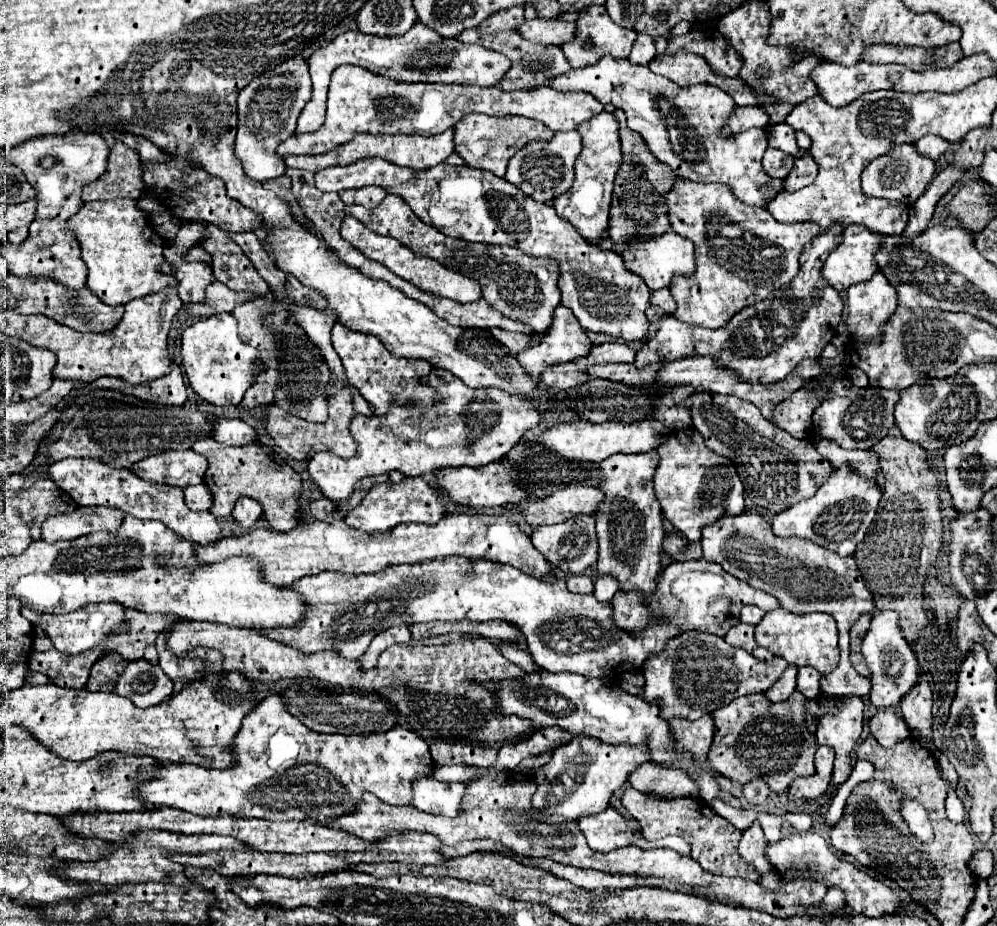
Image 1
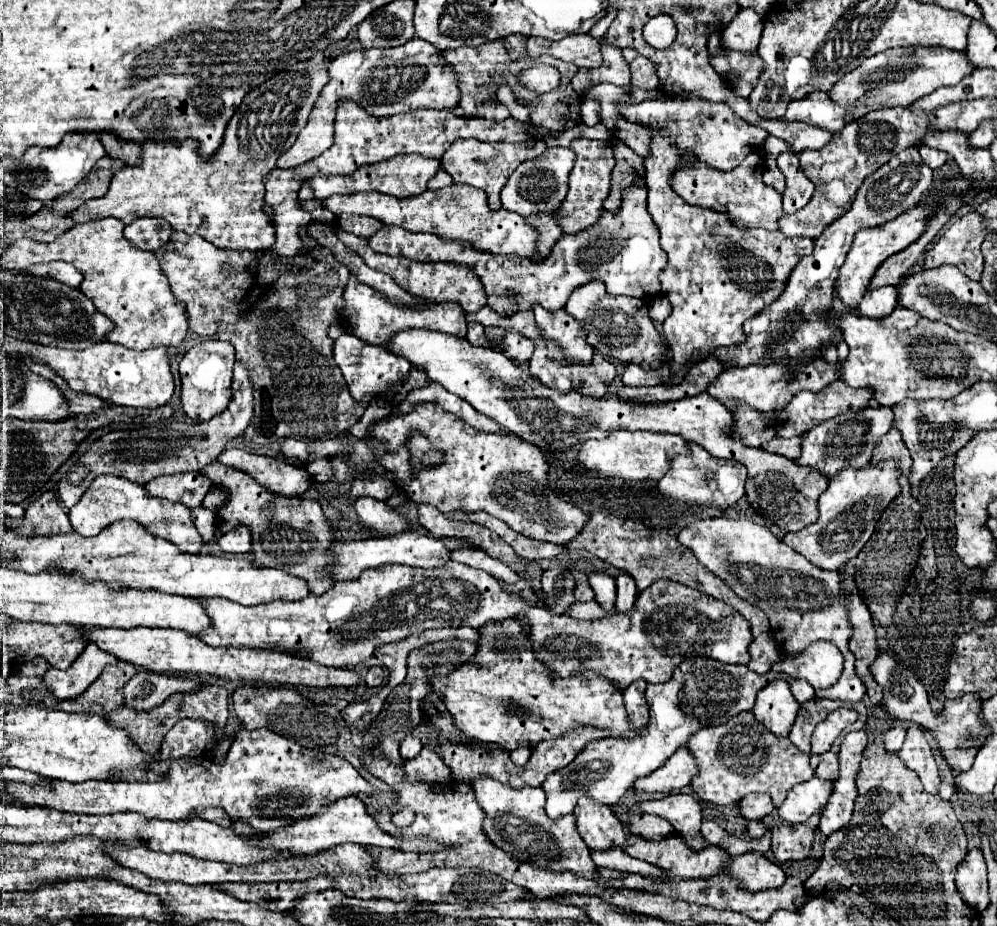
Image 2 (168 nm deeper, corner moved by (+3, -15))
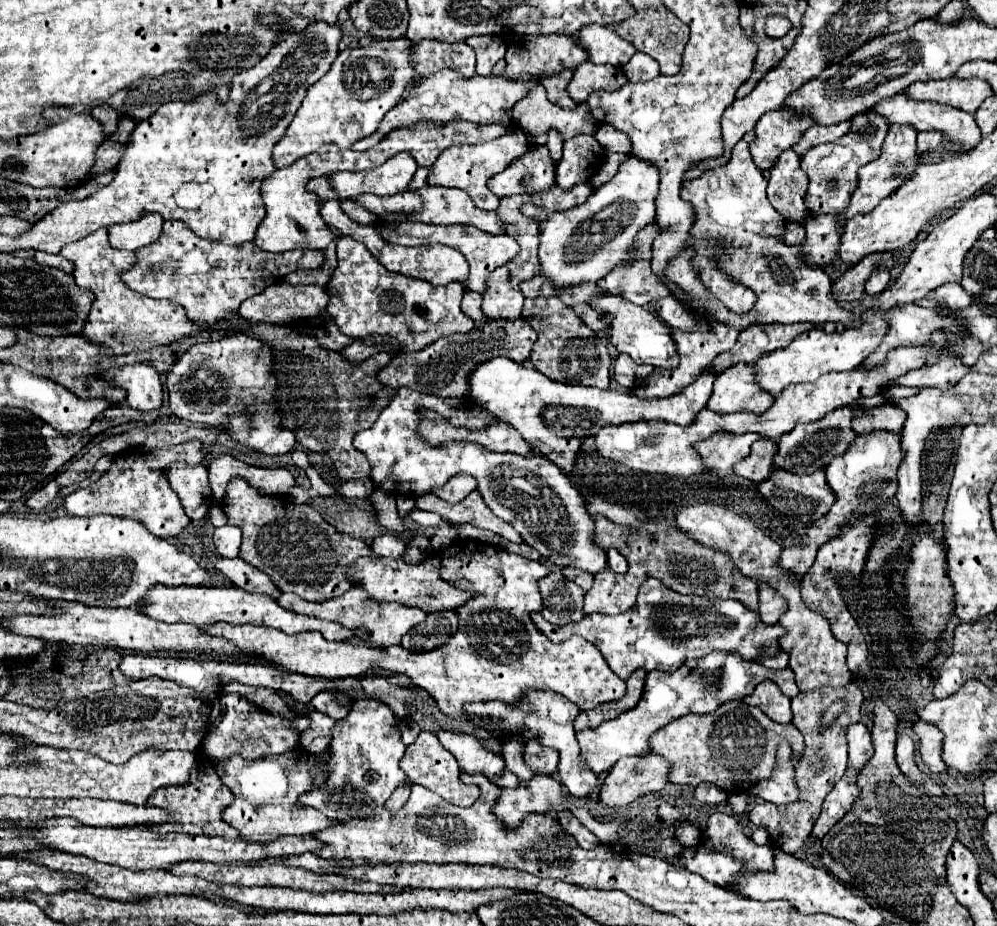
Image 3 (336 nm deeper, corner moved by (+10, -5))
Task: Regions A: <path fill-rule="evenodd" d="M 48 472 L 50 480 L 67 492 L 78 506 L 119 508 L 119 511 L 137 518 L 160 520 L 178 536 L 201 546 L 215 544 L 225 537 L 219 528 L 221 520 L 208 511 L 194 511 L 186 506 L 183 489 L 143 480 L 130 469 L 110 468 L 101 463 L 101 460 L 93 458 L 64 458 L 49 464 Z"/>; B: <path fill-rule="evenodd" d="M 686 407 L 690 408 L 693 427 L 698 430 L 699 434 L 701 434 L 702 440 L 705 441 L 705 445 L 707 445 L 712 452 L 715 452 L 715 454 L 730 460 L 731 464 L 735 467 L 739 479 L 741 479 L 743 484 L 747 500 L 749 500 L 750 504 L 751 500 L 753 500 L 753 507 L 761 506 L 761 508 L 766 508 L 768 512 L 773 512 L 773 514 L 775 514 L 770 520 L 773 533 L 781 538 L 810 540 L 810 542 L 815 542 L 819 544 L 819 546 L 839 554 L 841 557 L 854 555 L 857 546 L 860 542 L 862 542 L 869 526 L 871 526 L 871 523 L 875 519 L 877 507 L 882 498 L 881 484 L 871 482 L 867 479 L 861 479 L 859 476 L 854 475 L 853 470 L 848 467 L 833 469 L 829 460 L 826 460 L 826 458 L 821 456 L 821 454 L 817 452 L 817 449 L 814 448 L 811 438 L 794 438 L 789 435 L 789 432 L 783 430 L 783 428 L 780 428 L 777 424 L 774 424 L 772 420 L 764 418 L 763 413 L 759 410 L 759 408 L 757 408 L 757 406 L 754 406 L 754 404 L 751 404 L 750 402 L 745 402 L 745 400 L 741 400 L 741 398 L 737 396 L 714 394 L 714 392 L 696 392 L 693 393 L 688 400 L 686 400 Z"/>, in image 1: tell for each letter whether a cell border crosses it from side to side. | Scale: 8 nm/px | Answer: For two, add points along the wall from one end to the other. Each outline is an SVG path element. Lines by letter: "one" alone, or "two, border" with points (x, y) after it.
A: one
B: two, border (834, 469), (816, 489), (815, 493), (775, 514)

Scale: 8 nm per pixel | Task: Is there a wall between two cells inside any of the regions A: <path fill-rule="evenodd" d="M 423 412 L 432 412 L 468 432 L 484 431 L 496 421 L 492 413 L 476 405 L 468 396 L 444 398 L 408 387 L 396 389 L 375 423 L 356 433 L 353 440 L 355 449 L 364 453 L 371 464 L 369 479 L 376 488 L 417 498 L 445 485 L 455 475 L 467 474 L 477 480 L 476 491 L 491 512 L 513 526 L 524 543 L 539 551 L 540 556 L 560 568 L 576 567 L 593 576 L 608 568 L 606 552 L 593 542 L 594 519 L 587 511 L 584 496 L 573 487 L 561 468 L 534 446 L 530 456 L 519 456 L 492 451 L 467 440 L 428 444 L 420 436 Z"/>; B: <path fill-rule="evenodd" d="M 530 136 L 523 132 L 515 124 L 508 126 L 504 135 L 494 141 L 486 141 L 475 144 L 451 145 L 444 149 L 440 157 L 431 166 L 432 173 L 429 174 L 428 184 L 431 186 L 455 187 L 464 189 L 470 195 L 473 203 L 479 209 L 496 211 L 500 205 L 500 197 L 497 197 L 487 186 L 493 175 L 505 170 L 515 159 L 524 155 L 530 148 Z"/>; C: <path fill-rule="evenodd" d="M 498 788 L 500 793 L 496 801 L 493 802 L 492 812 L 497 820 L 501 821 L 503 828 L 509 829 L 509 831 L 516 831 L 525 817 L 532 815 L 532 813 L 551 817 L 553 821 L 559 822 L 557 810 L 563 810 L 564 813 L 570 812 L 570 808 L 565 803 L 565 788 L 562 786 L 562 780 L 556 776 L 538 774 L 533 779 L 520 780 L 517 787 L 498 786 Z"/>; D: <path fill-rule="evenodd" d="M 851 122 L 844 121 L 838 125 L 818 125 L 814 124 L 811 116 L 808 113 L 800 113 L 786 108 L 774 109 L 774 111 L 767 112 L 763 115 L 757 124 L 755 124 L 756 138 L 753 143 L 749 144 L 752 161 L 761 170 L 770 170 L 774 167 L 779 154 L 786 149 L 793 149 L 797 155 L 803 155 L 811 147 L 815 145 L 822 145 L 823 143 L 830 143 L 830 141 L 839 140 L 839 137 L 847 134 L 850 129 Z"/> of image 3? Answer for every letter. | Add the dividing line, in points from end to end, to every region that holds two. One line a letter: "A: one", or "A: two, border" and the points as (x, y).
A: one
B: one
C: one
D: two, border (813, 124), (800, 136), (790, 148)

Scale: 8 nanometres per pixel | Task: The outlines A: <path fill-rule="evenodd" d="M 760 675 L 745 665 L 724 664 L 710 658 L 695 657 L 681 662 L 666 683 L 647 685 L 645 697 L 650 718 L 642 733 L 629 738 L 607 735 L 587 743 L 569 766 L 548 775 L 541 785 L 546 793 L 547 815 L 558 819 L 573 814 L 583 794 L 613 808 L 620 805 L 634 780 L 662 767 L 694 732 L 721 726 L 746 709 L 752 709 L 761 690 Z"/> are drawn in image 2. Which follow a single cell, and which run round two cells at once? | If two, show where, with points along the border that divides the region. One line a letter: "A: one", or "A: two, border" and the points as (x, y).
A: one

